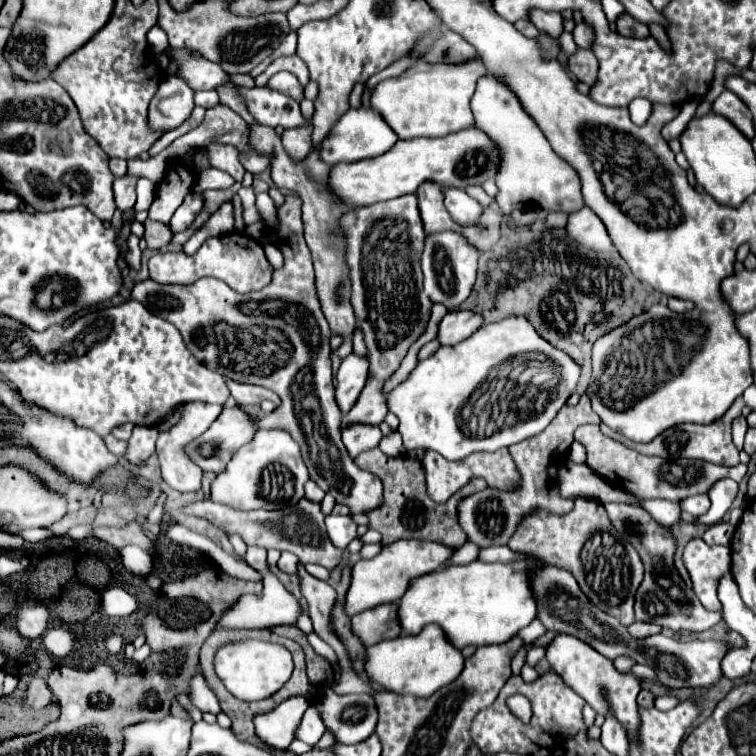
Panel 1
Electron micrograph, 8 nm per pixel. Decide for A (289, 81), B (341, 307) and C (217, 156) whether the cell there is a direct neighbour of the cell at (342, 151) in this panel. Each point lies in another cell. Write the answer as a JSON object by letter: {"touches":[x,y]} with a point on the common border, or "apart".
{"A":"apart","B":{"touches":[320,158]},"C":"apart"}

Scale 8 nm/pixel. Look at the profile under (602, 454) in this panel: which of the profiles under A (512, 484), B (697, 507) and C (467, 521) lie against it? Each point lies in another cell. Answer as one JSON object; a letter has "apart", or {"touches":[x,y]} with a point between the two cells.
{"A":"apart","B":{"touches":[692,495]},"C":{"touches":[582,425]}}

